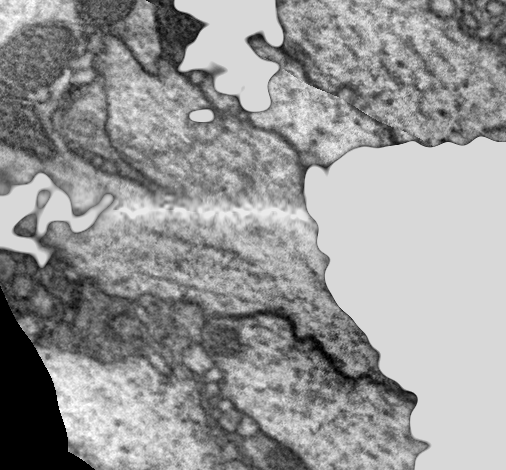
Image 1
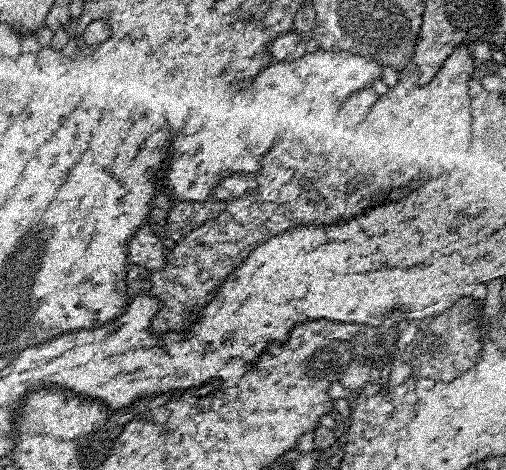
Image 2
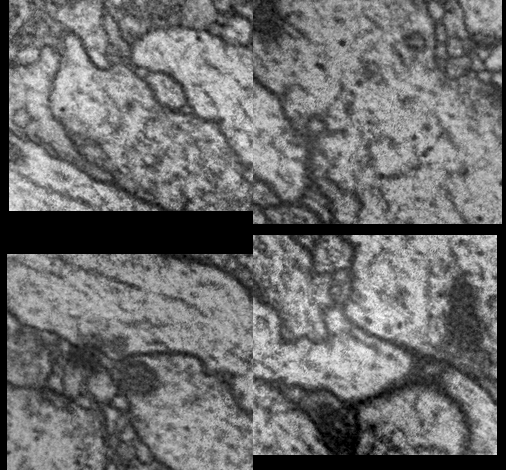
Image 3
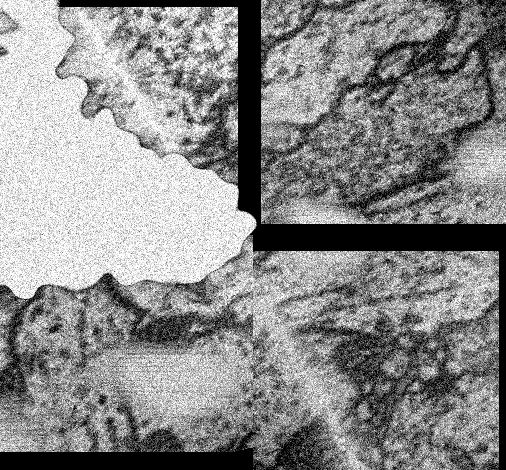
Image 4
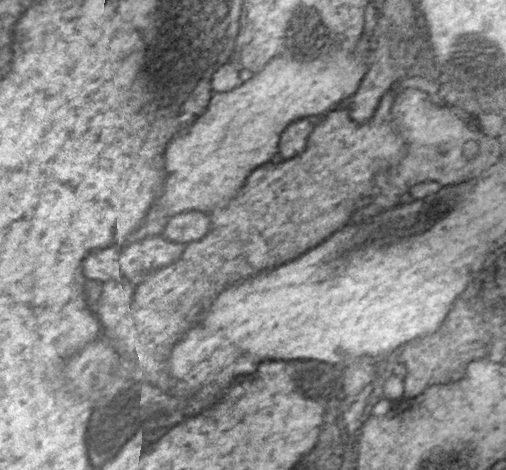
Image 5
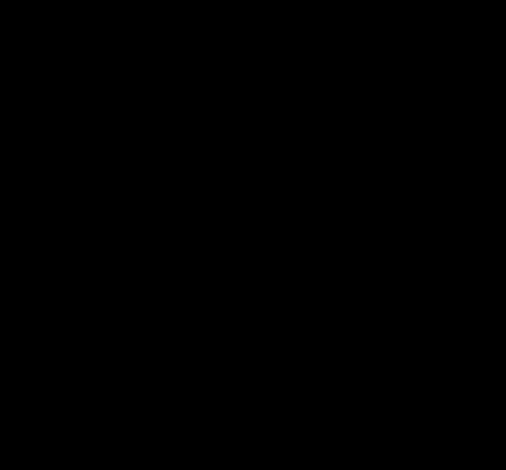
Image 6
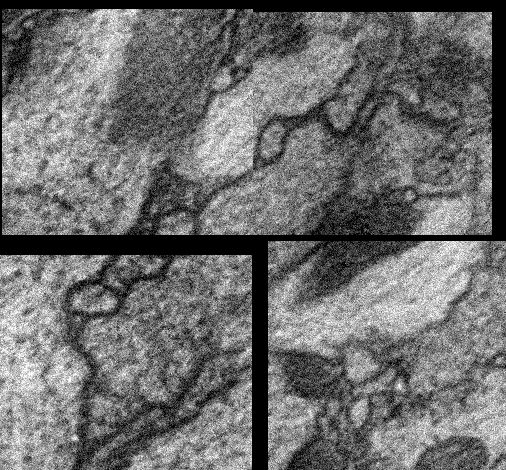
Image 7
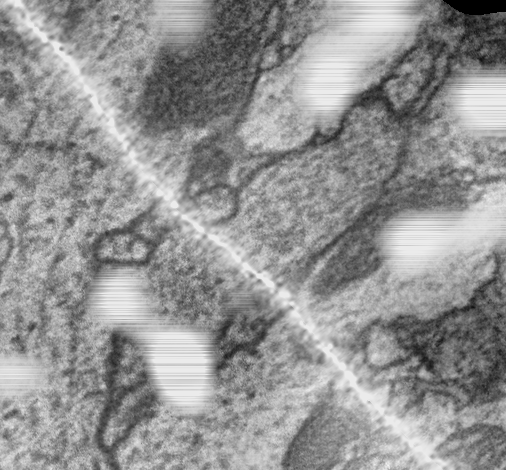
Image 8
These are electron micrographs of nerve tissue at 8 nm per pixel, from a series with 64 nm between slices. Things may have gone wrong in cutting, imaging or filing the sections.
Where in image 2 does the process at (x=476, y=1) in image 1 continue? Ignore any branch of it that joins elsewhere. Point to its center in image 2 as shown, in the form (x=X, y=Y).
(x=58, y=17)

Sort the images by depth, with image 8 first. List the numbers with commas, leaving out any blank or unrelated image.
8, 7, 5, 4, 3, 2, 1

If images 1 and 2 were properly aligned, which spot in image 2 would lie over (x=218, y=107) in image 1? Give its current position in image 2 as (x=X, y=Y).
(x=359, y=120)

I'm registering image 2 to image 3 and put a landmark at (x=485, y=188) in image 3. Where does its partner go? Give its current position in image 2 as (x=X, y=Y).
(x=2, y=171)

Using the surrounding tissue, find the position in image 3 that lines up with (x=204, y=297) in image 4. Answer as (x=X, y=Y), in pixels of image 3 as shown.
(x=276, y=352)

